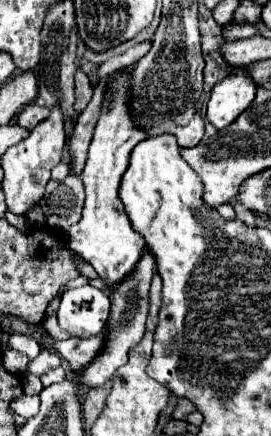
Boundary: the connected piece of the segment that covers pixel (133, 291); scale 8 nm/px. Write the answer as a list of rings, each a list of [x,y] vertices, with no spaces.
[[[145,250],[141,254],[141,260],[137,262],[135,270],[111,288],[111,292],[109,292],[109,296],[111,296],[111,318],[107,322],[105,346],[103,346],[101,354],[93,360],[93,364],[87,364],[81,372],[75,374],[75,378],[71,382],[77,388],[91,390],[91,388],[97,388],[97,386],[105,384],[107,380],[111,380],[115,370],[121,368],[127,362],[131,348],[135,348],[141,342],[141,338],[145,334],[145,322],[147,322],[147,316],[149,316],[149,286],[151,286],[151,278],[155,274],[157,274],[157,260],[149,250]]]

